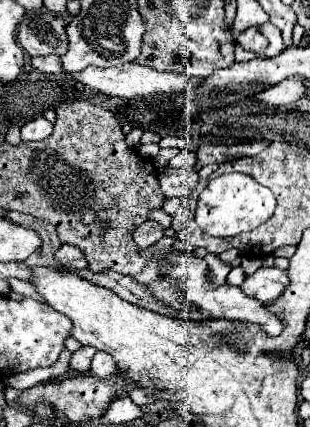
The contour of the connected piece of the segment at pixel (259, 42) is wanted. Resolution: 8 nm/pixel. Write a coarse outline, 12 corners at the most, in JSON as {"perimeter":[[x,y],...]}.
{"perimeter":[[260,28],[244,30],[238,40],[242,48],[264,54],[268,40]]}

